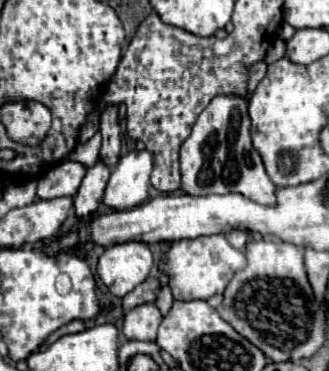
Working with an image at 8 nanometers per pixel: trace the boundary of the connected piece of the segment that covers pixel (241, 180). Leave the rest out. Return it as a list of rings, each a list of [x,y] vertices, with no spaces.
[[[218,96],[198,116],[190,136],[180,146],[180,176],[182,190],[190,196],[240,192],[258,204],[276,204],[276,186],[268,178],[262,158],[250,140],[250,118],[244,98]]]

